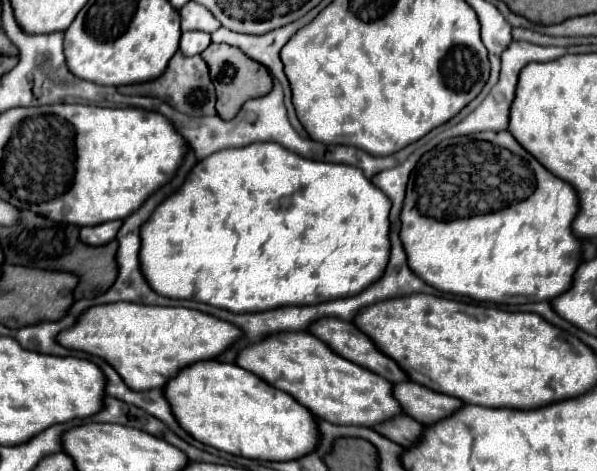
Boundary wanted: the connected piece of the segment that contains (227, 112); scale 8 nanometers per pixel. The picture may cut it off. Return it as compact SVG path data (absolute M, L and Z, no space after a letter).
M212 43L202 53L202 57L210 67L210 77L212 77L212 83L216 87L216 97L218 97L216 109L218 109L218 115L222 119L232 119L240 111L242 103L246 103L246 99L262 97L262 95L270 93L274 87L270 71L262 63L250 61L242 51L238 51L238 47L230 47L226 43L220 43L220 45Z

